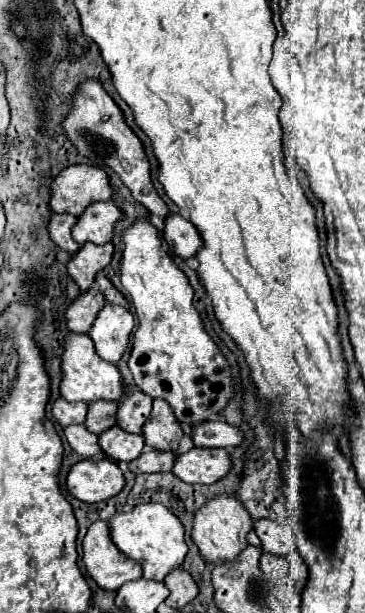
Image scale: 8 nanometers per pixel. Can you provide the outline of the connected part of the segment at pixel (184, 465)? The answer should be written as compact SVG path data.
M191 449L177 457L173 473L185 483L211 485L227 477L233 463L225 449Z

